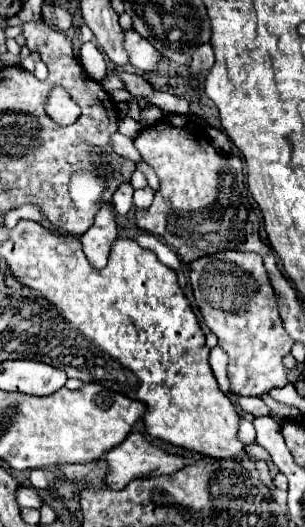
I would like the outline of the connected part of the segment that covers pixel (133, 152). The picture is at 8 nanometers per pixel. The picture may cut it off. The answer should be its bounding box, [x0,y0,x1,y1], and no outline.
[111,132,141,162]

